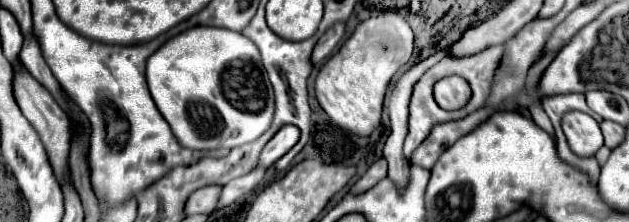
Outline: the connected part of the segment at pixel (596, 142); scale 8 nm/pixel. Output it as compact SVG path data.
M567 112L563 116L563 132L567 136L569 148L577 156L595 156L595 152L603 146L603 134L599 122L585 112Z

